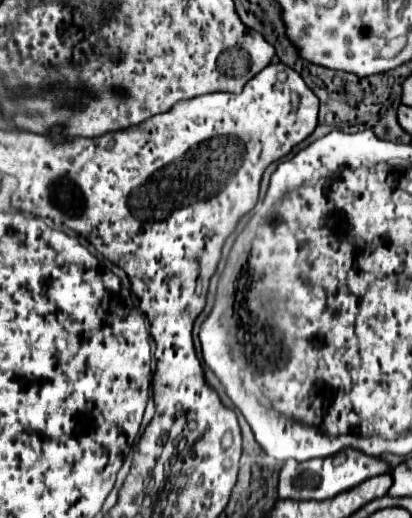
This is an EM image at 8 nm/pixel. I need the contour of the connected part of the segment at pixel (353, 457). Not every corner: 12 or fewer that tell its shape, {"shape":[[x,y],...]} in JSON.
{"shape":[[346,448],[308,462],[286,460],[280,500],[328,500],[388,472]]}

